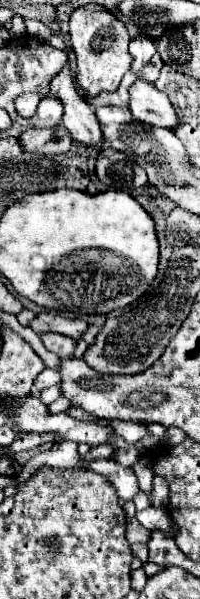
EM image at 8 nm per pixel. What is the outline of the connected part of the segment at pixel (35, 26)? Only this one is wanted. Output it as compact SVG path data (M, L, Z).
M23 18L23 19L26 25L28 36L34 38L38 36L38 38L36 39L38 39L39 41L46 41L53 34L53 31L50 29L50 27L44 22L29 18Z

